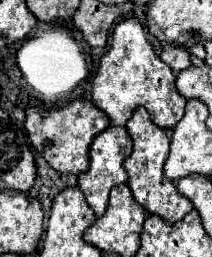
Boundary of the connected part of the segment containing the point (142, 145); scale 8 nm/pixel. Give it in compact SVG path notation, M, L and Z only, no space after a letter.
M137 108L133 112L133 116L127 122L127 132L129 132L131 140L133 140L133 152L123 162L123 166L125 166L125 170L129 174L127 186L131 188L133 198L149 214L161 216L167 224L173 224L173 222L181 220L187 212L193 210L193 204L189 204L189 200L185 200L177 192L175 184L171 180L167 180L165 174L163 174L163 164L165 164L167 152L169 152L169 136L167 136L167 132L153 124L153 120L149 118L149 114L147 114L145 108Z

